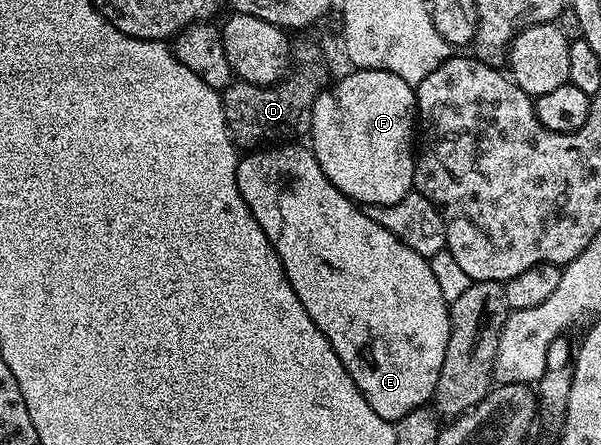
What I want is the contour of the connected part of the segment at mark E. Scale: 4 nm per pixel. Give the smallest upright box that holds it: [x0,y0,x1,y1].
[235,142,451,422]

